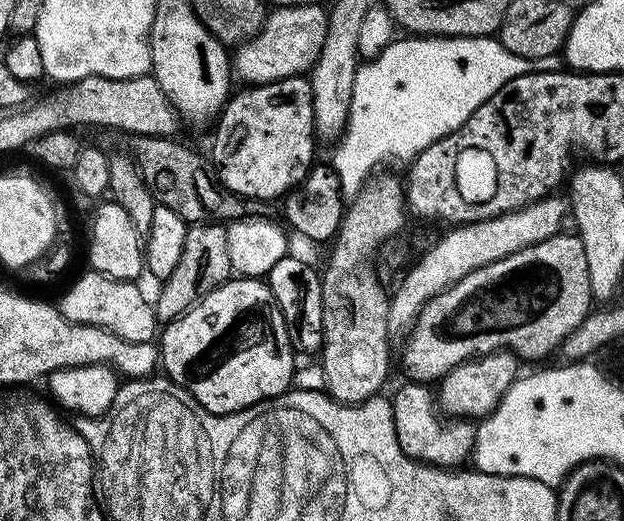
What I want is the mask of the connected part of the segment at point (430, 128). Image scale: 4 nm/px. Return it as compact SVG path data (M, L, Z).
M414 35L409 40L398 40L393 38L390 40L386 48L373 59L366 59L364 63L358 67L355 74L355 86L351 94L351 104L349 106L349 114L343 125L343 131L340 133L341 141L337 144L337 149L333 152L333 160L331 166L339 174L339 182L341 183L341 195L346 198L357 196L362 188L369 183L371 177L378 171L380 164L389 164L392 160L412 161L413 157L419 155L427 146L431 146L439 138L451 135L456 128L462 128L467 122L467 118L471 118L471 114L475 110L479 110L479 106L483 106L483 102L487 102L487 98L494 96L497 91L507 82L511 82L515 78L519 78L528 72L556 72L562 67L563 60L560 55L554 55L543 58L535 58L528 60L520 57L519 54L513 54L511 50L507 50L501 44L500 39L493 36L419 36Z

